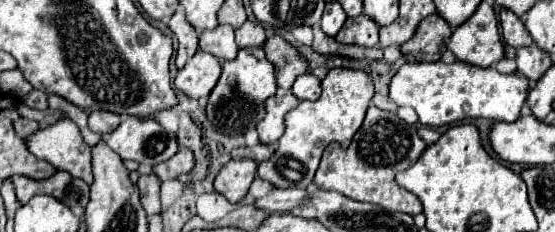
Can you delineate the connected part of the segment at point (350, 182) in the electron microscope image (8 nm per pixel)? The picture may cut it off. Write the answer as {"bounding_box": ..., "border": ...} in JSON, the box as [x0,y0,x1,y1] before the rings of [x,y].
{"bounding_box":[313,106,425,214],"border":[[[369,106],[363,126],[353,136],[349,148],[341,148],[339,144],[329,144],[323,152],[319,170],[313,178],[315,188],[321,190],[335,190],[343,196],[357,200],[357,202],[375,202],[393,212],[405,214],[421,214],[423,206],[417,196],[399,188],[395,184],[395,174],[399,170],[409,168],[417,162],[421,152],[425,150],[425,142],[419,138],[415,126],[405,124],[391,112],[379,110],[377,106]]]}

